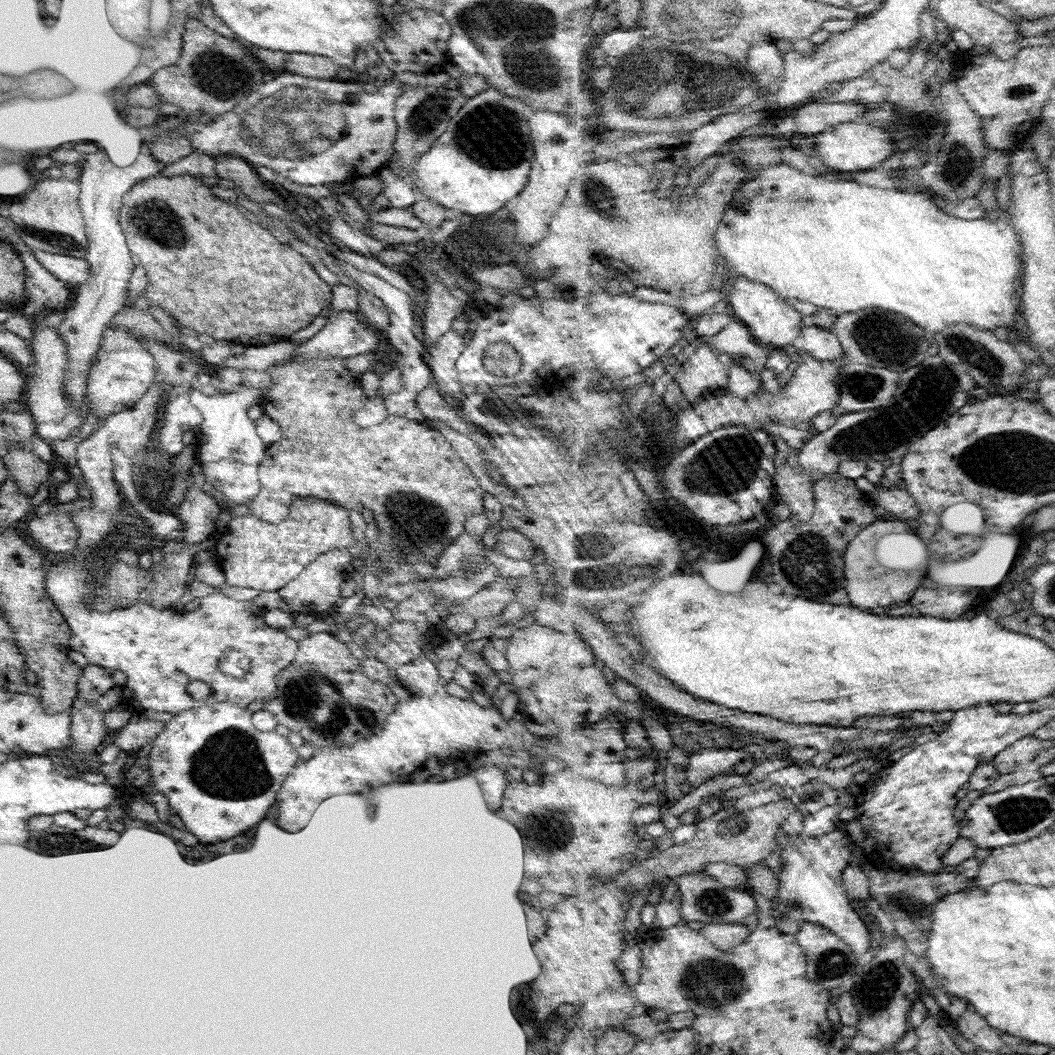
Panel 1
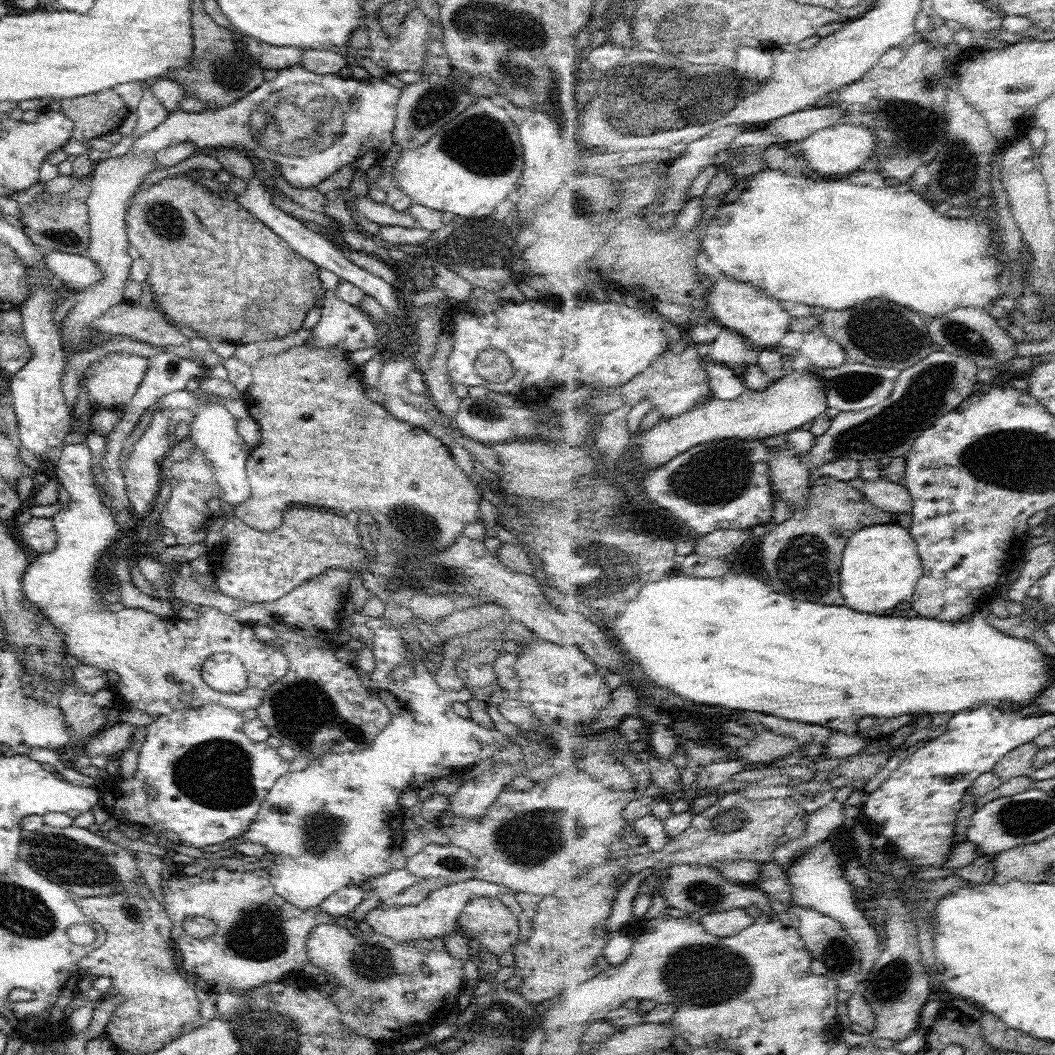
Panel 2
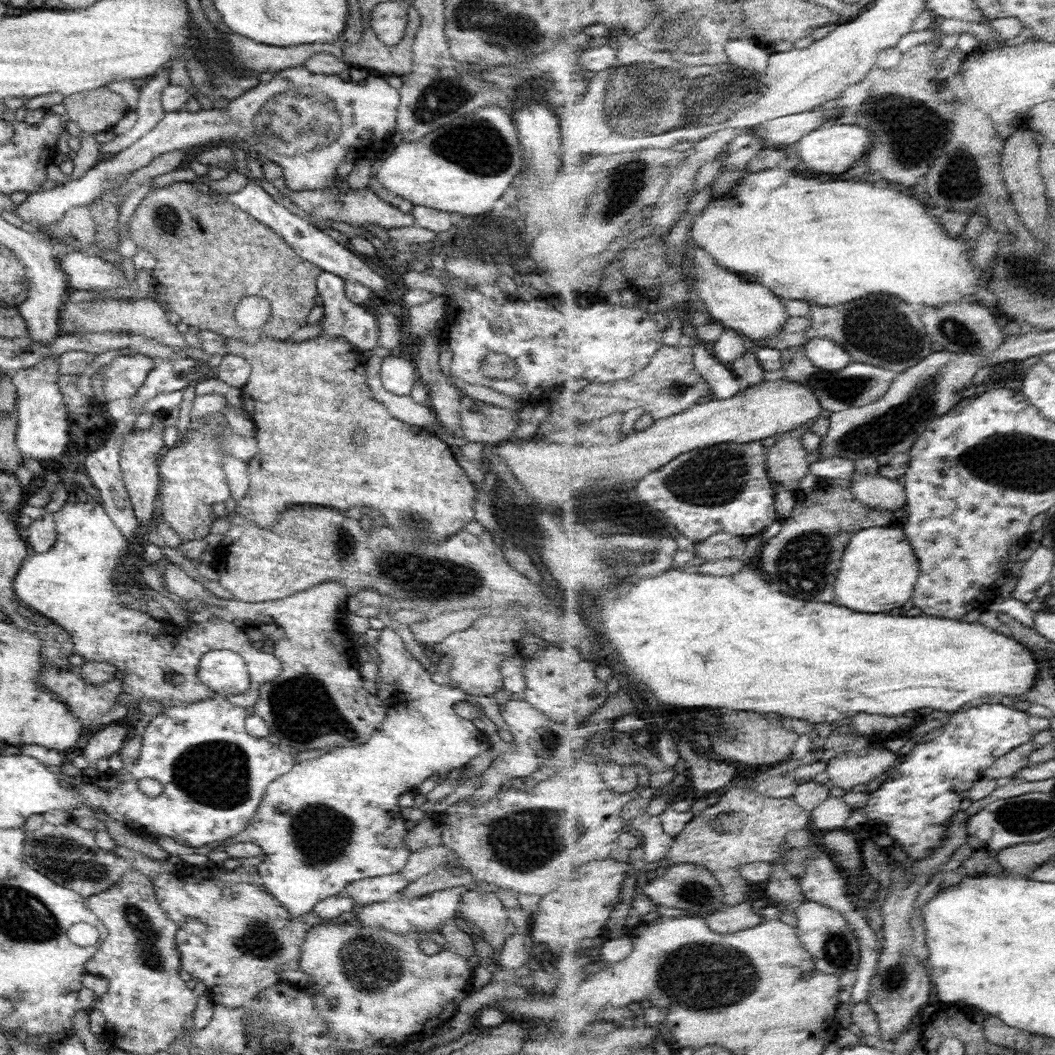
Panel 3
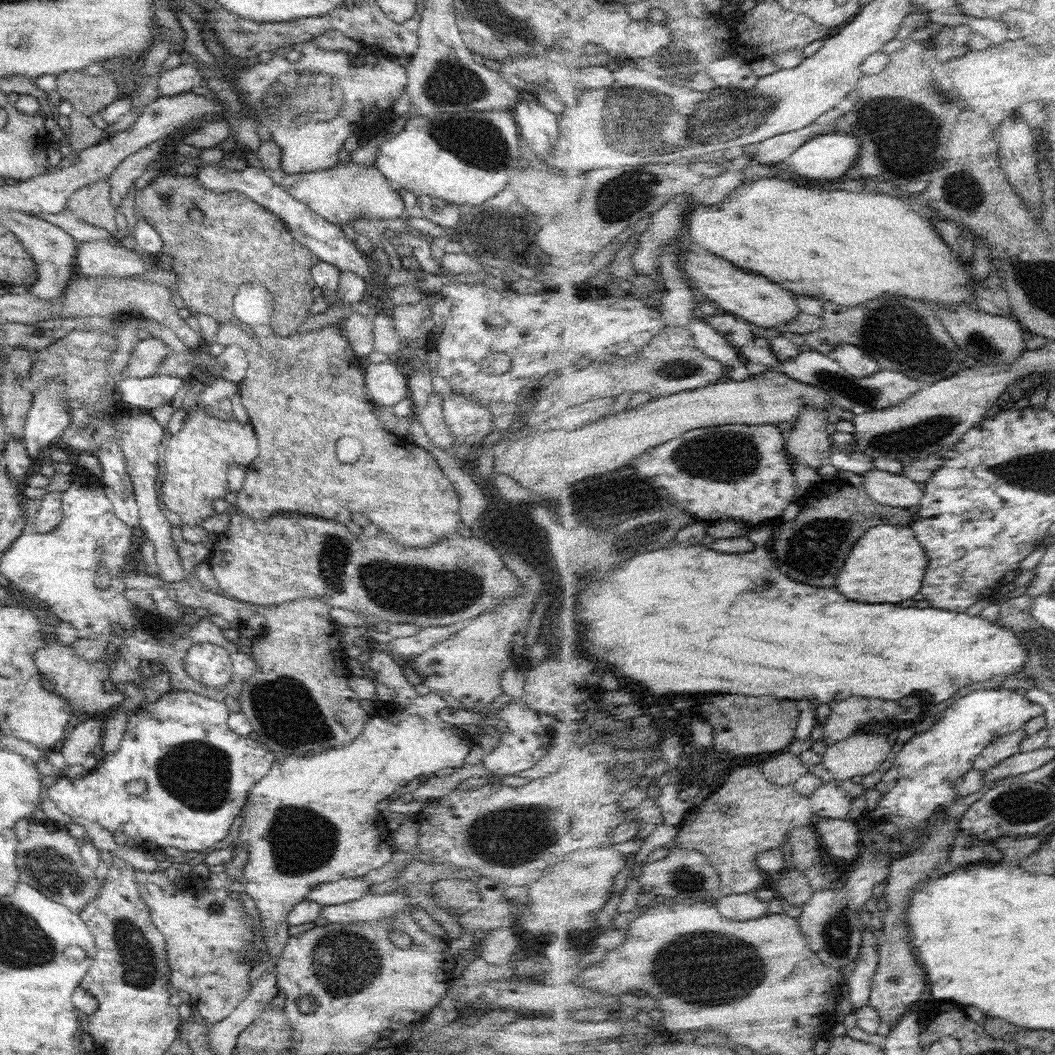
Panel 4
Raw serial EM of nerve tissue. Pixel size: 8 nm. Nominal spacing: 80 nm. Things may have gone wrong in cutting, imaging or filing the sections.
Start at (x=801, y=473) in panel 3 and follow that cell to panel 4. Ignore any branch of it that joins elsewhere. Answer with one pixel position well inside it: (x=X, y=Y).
(x=809, y=444)

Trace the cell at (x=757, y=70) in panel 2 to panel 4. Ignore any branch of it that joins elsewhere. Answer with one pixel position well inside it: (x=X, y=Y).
(x=735, y=73)

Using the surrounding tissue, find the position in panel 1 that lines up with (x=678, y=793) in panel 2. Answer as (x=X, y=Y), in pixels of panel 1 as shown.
(x=681, y=798)

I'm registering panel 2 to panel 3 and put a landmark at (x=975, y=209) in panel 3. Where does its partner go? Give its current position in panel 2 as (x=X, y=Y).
(x=975, y=209)

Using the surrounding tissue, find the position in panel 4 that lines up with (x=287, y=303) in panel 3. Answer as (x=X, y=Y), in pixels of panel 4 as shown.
(x=285, y=297)

